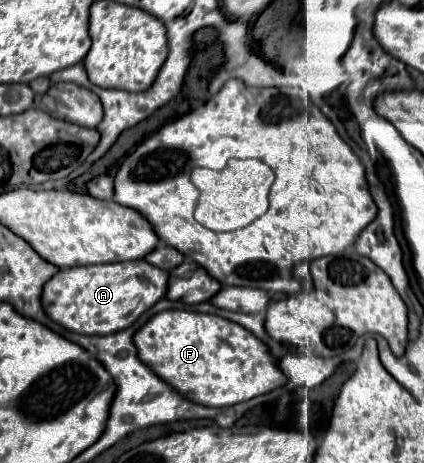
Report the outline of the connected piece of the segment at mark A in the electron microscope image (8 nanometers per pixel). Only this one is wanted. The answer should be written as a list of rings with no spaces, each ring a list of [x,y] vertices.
[[[131,260],[117,264],[73,266],[59,270],[43,288],[45,312],[79,334],[113,334],[129,328],[145,310],[149,310],[167,292],[169,272],[147,264],[147,260]]]

